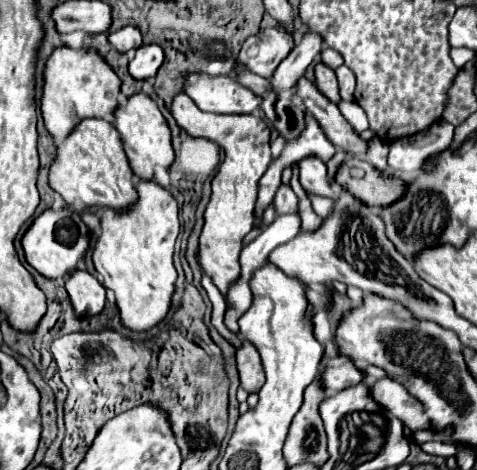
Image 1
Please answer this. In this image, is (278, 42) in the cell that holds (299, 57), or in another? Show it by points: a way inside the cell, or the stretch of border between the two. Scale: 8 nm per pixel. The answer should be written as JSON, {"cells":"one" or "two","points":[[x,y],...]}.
{"cells":"two","points":[[273,79],[273,73],[276,71],[276,68],[279,68],[280,62],[290,54],[292,48],[295,48],[296,38]]}

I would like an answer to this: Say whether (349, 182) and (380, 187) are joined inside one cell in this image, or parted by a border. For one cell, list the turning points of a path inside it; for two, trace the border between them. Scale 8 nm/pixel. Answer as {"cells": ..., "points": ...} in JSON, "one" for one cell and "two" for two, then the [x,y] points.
{"cells":"one","points":[[365,186]]}

